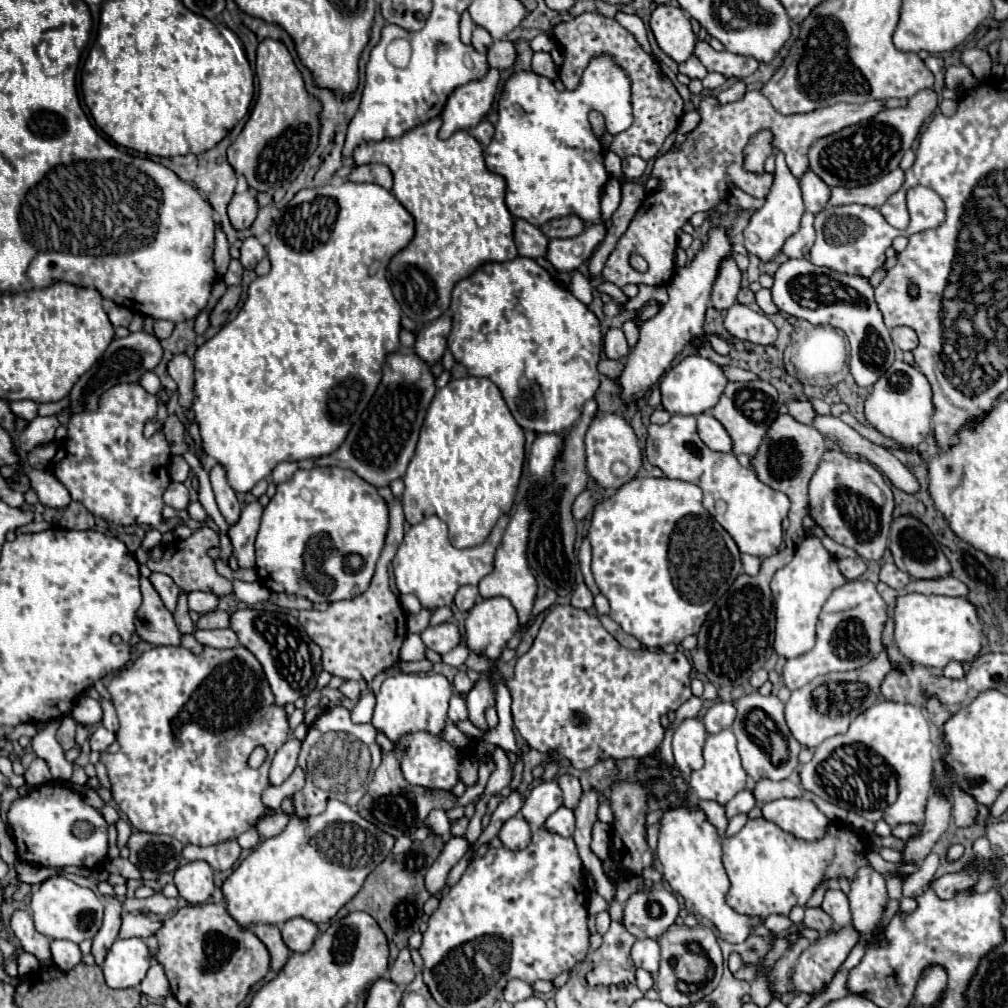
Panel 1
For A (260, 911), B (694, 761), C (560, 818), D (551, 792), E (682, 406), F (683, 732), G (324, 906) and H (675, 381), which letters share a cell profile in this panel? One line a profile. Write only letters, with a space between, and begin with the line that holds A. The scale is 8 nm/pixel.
A G
B F
C
D
E H

